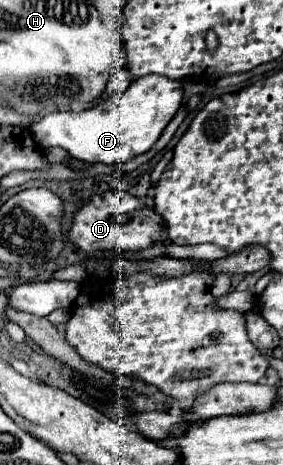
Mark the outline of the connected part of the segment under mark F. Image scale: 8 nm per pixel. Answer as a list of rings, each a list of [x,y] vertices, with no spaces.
[[[146,75],[142,79],[136,79],[124,95],[112,97],[110,103],[100,103],[100,105],[86,109],[86,111],[80,111],[80,113],[74,113],[74,111],[48,113],[38,123],[30,125],[30,133],[34,135],[34,139],[38,141],[38,145],[42,149],[62,147],[78,161],[86,161],[86,163],[126,163],[126,161],[146,153],[158,141],[164,127],[170,123],[170,119],[180,109],[182,97],[184,97],[184,89],[182,89],[180,81],[174,81],[174,79],[168,79],[168,77],[162,77],[162,75]]]

